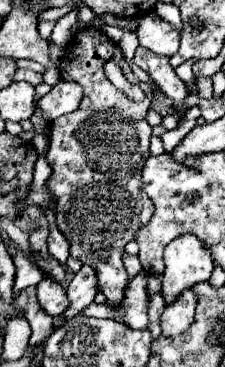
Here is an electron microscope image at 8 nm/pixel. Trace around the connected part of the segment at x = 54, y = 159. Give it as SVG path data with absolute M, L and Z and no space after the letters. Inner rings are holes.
M84 27L80 29L72 41L68 43L68 49L64 57L60 59L60 79L62 81L76 81L84 89L82 103L76 111L56 119L56 123L50 123L50 147L46 153L46 159L52 167L52 175L48 179L48 189L56 197L56 221L60 225L60 231L64 237L70 241L70 255L80 259L84 265L90 265L98 273L98 283L100 291L106 295L106 303L112 309L118 309L126 297L126 287L128 287L128 273L122 263L124 255L124 245L136 237L136 231L148 223L152 217L152 201L148 195L144 195L140 187L140 171L148 159L148 147L150 147L150 137L152 137L152 127L146 121L146 115L150 111L152 103L152 89L148 83L142 83L136 79L132 73L130 65L126 63L120 47L112 43L102 29L96 27ZM106 61L116 61L122 67L124 77L140 85L142 91L146 93L142 103L136 103L128 99L120 89L116 89L108 77L104 75L104 63Z

